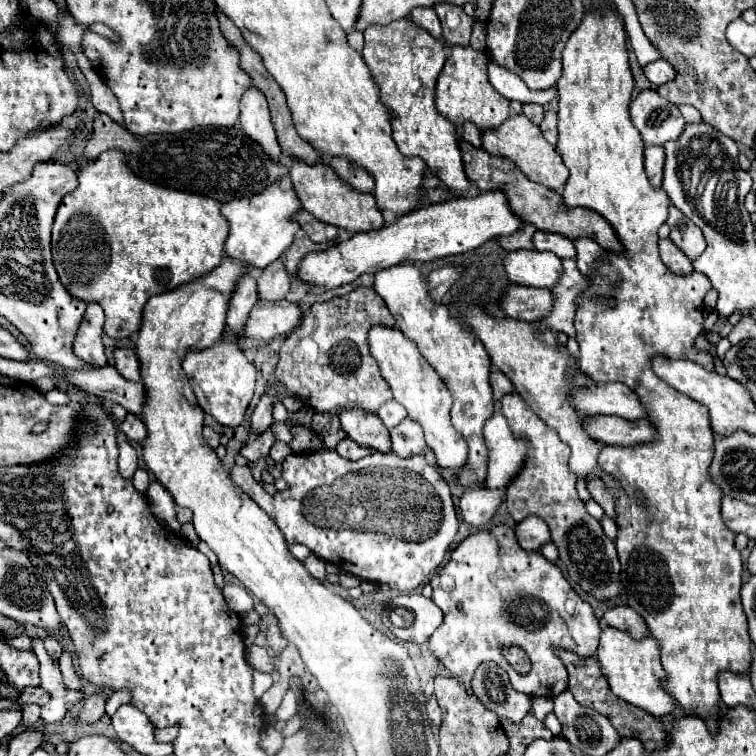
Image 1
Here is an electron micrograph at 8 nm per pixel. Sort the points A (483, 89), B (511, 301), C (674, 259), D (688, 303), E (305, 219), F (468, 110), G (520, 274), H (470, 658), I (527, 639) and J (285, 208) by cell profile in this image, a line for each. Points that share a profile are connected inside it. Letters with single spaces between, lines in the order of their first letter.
A F
B
C
D
E
G
H I
J

